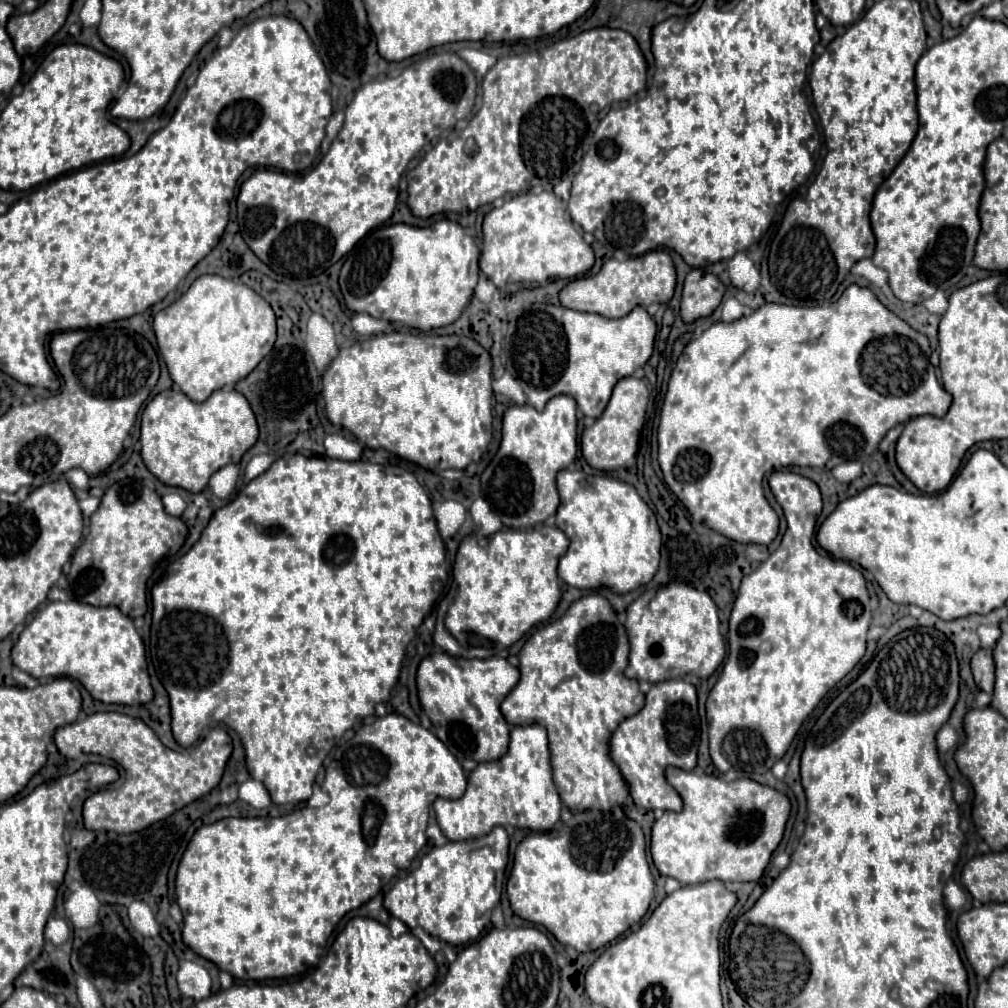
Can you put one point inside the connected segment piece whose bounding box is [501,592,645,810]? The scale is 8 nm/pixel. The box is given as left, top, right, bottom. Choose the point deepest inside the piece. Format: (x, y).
(572, 682)

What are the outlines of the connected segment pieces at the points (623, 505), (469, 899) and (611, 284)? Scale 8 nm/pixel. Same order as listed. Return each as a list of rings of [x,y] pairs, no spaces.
[[[565,468],[557,474],[557,490],[561,504],[555,514],[555,524],[571,542],[559,560],[559,578],[575,588],[611,588],[617,594],[625,594],[655,576],[661,556],[661,532],[653,510],[631,484]]]
[[[495,826],[489,834],[473,838],[473,840],[447,842],[443,846],[435,846],[421,858],[415,870],[411,870],[385,894],[383,906],[389,910],[391,916],[405,922],[407,928],[413,930],[419,926],[431,936],[437,936],[447,944],[463,946],[479,938],[485,926],[491,922],[491,912],[501,898],[507,862],[509,862],[509,836],[503,826]]]
[[[651,250],[637,258],[627,258],[623,262],[609,258],[603,268],[593,276],[583,276],[571,280],[561,292],[561,306],[593,312],[607,318],[621,318],[629,314],[635,306],[649,306],[653,302],[669,302],[675,290],[675,266],[665,250]]]

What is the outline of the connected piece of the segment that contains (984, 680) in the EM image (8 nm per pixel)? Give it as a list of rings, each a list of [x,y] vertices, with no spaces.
[[[991,650],[975,652],[975,656],[971,660],[971,670],[973,670],[973,678],[975,678],[977,688],[991,694],[993,692],[993,682],[995,682],[995,664],[993,664]]]

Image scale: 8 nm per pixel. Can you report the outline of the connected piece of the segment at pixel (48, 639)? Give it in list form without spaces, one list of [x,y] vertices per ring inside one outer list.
[[[75,600],[47,602],[19,634],[11,658],[33,678],[75,678],[95,700],[105,704],[138,705],[154,697],[143,640],[131,618],[115,606],[97,608]]]

